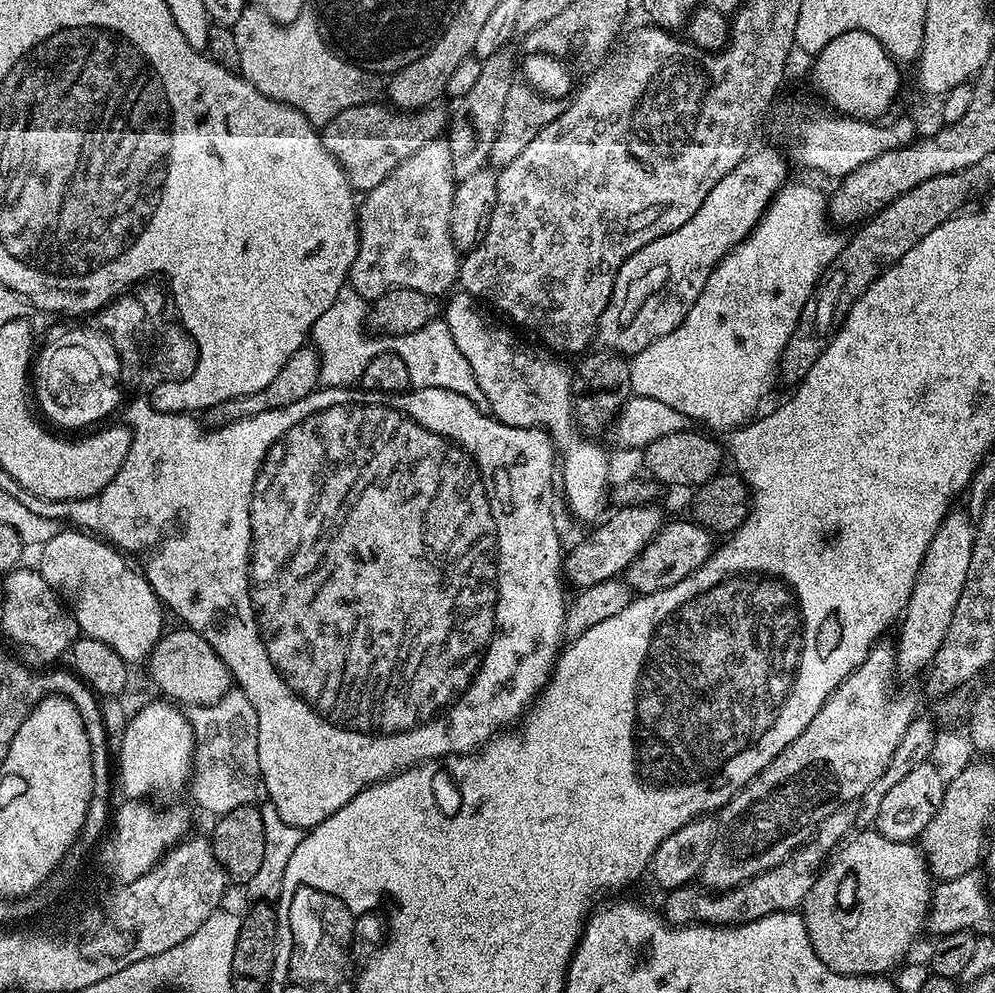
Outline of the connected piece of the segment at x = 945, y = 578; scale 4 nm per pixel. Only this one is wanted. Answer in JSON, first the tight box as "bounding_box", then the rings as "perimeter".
{"bounding_box":[895,511,974,676],"perimeter":[[[949,511],[948,517],[938,526],[938,534],[934,534],[934,542],[926,550],[922,558],[922,566],[918,570],[918,578],[914,582],[914,590],[908,599],[899,621],[900,642],[895,643],[896,667],[901,673],[912,676],[931,665],[936,651],[946,638],[946,630],[950,630],[950,618],[954,618],[954,606],[958,606],[958,598],[962,598],[962,586],[966,586],[966,574],[970,571],[970,554],[974,550],[974,521],[967,511]]]}

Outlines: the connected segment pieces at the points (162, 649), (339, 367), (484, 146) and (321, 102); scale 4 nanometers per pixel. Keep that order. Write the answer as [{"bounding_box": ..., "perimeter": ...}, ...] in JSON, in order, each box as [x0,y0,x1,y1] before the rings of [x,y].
[{"bounding_box":[147,626,232,706],"perimeter":[[[176,626],[174,630],[165,631],[147,657],[147,664],[153,682],[161,690],[159,693],[182,706],[212,705],[232,688],[229,668],[214,648],[192,628]]]},{"bounding_box":[311,286,381,388],"perimeter":[[[351,286],[338,290],[338,298],[330,302],[330,307],[324,311],[322,318],[314,322],[311,343],[320,353],[320,384],[325,388],[338,388],[341,385],[352,386],[361,379],[364,365],[381,351],[379,344],[372,336],[360,336],[360,319],[370,312],[369,301],[362,298]]]},{"bounding_box":[446,51,518,181],"perimeter":[[[508,51],[495,52],[482,61],[481,73],[475,85],[455,101],[456,109],[451,109],[446,139],[452,151],[452,169],[457,181],[470,178],[470,174],[476,173],[491,161],[494,138],[498,138],[498,130],[502,126],[506,96],[510,93],[518,69],[517,53]]]},{"bounding_box":[231,4,384,128],"perimeter":[[[248,4],[231,29],[240,54],[238,70],[244,80],[268,99],[290,104],[317,128],[351,106],[375,103],[383,95],[384,80],[379,73],[365,71],[333,52],[313,9],[305,8],[285,25]]]}]

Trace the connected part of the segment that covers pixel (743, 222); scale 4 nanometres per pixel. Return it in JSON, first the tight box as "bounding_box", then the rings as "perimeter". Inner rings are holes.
{"bounding_box":[595,148,789,358],"perimeter":[[[758,148],[749,151],[744,160],[738,162],[738,166],[734,166],[734,170],[730,170],[730,174],[726,174],[726,178],[722,178],[722,182],[710,190],[710,194],[706,194],[706,202],[698,206],[698,214],[694,214],[686,226],[678,226],[678,230],[670,230],[670,234],[662,234],[662,238],[654,238],[654,242],[646,242],[642,250],[630,254],[630,258],[622,262],[610,302],[602,314],[600,325],[596,327],[595,339],[598,344],[600,340],[604,347],[601,349],[631,358],[646,350],[646,346],[658,342],[658,338],[673,332],[687,318],[718,262],[722,262],[727,252],[734,250],[756,229],[756,223],[764,217],[764,211],[789,179],[789,161],[783,156],[784,161],[772,148]]]}

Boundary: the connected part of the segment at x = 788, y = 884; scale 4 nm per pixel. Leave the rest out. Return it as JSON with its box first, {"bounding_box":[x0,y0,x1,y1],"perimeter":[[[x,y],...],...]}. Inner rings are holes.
{"bounding_box":[662,778,893,926],"perimeter":[[[877,778],[870,782],[870,790],[866,790],[858,798],[846,802],[830,818],[826,818],[816,827],[812,837],[806,843],[794,849],[778,866],[758,874],[747,880],[745,884],[734,886],[725,892],[715,893],[703,886],[685,886],[673,888],[667,893],[662,907],[662,915],[669,924],[719,924],[731,926],[754,922],[758,918],[767,918],[775,912],[794,912],[803,905],[806,894],[810,894],[810,886],[820,876],[830,857],[847,841],[856,835],[871,829],[878,818],[878,809],[882,806],[882,798],[893,788],[888,780]]]}

